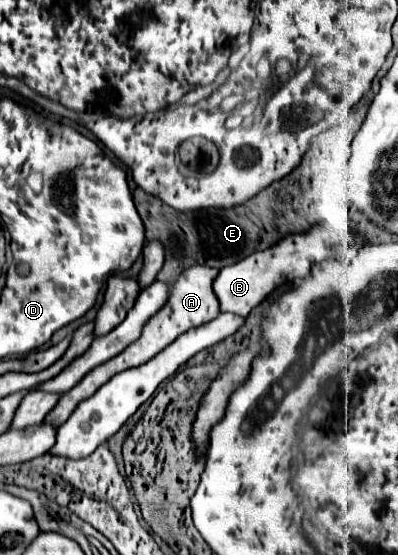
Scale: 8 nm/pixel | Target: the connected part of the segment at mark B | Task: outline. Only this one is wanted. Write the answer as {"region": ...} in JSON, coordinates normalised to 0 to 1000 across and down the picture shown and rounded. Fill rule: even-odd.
{"region":[[[786,407],[771,422],[716,425],[691,443],[681,443],[671,450],[656,450],[656,454],[636,454],[631,461],[601,468],[595,476],[555,483],[540,508],[535,508],[535,526],[540,526],[545,541],[550,541],[555,562],[580,562],[580,566],[595,566],[606,573],[621,573],[621,566],[651,544],[661,544],[701,512],[711,512],[721,505],[771,501],[781,479],[817,468],[832,458],[827,447],[822,447],[827,440],[857,443],[857,461],[867,465],[867,472],[877,472],[897,458],[897,443],[907,440],[907,432],[897,429],[892,418],[877,418],[877,422],[857,425],[837,411]]]}

